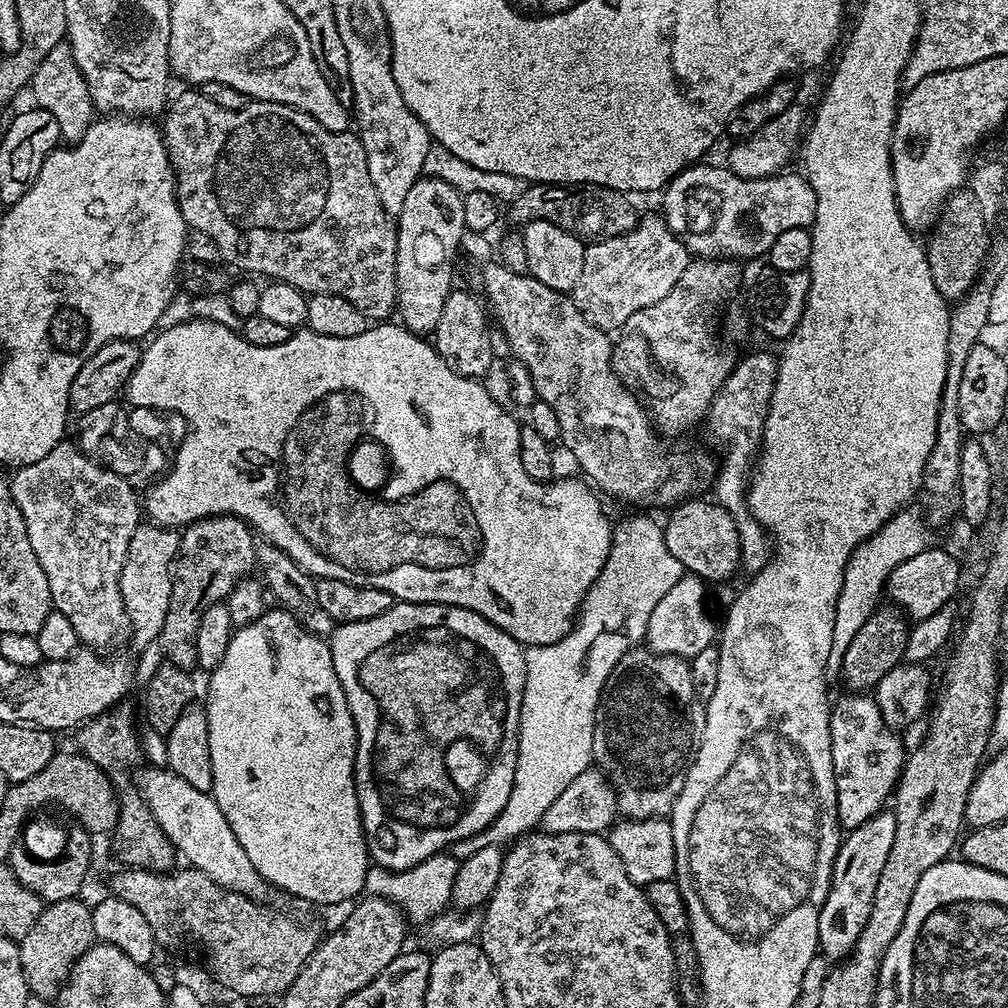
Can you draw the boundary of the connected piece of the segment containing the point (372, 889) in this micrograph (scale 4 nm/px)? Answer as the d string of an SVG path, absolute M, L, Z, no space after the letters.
M443 852L424 859L418 866L408 871L392 872L388 868L374 864L367 872L365 893L368 896L381 896L400 905L405 917L411 923L414 921L422 926L449 907L459 863L455 855Z

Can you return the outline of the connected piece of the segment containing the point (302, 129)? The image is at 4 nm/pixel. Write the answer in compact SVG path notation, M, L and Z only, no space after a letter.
M188 91L192 92L182 93L177 100L175 97L167 105L162 116L164 119L162 135L168 157L172 159L172 175L176 178L176 201L189 229L207 234L218 245L223 263L241 268L244 271L241 273L244 274L255 274L257 277L268 276L264 278L289 284L305 294L318 292L338 294L355 304L364 302L371 292L378 291L380 276L391 277L396 266L396 233L393 221L385 214L382 204L378 202L378 192L374 190L374 182L370 182L368 155L359 135L351 131L326 130L326 126L322 126L310 114L300 112L297 108L291 108L285 104L271 104L268 100L257 100L248 103L242 110L222 110L222 106L210 102L210 98L206 98L200 91Z

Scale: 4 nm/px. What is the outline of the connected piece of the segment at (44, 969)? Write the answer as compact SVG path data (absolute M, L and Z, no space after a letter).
M83 899L59 900L48 904L34 922L30 934L18 941L22 958L22 974L26 974L28 991L31 995L47 1002L59 997L72 965L96 940L92 908L83 904Z

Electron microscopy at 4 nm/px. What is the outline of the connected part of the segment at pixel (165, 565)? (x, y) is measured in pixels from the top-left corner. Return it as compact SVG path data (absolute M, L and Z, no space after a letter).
M141 522L130 538L130 550L126 550L126 562L120 575L120 593L131 628L130 641L136 648L148 648L157 643L166 622L166 610L170 610L172 570L176 555L180 553L180 532L162 528L151 522Z

